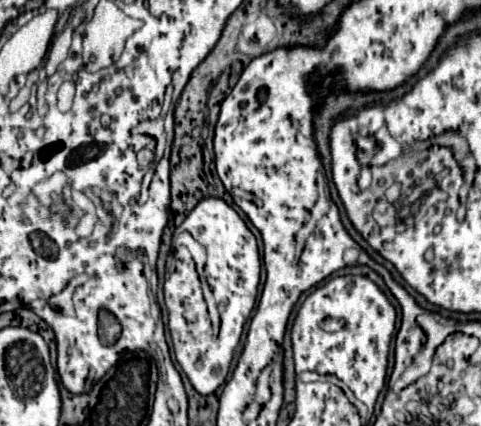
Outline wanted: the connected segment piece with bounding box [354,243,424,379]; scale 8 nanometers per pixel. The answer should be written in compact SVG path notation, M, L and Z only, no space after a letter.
M354 243L354 247L356 247L356 249L360 251L360 255L364 257L362 263L368 265L368 267L372 267L376 273L382 275L384 283L388 285L388 289L394 293L394 297L396 297L396 299L400 301L400 305L402 305L402 327L400 327L400 331L398 331L398 335L396 335L396 365L394 365L394 379L396 379L396 375L400 375L400 373L404 371L404 367L410 363L412 355L414 355L414 353L422 347L422 343L424 343L424 331L420 329L420 325L418 325L418 321L416 321L416 317L418 317L420 313L424 313L424 309L416 303L416 299L414 299L402 285L398 285L398 283L392 279L392 275L390 275L390 271L388 271L386 267L382 267L382 265L376 263L376 261L372 261L358 243Z

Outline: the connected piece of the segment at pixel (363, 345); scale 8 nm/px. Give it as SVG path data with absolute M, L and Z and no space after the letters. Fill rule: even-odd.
M340 275L324 285L320 285L302 303L294 327L292 327L292 347L296 373L300 371L324 371L340 377L354 395L364 401L370 409L384 387L388 351L392 333L396 327L396 309L380 287L362 275ZM326 319L344 319L344 327L336 333L320 329Z

